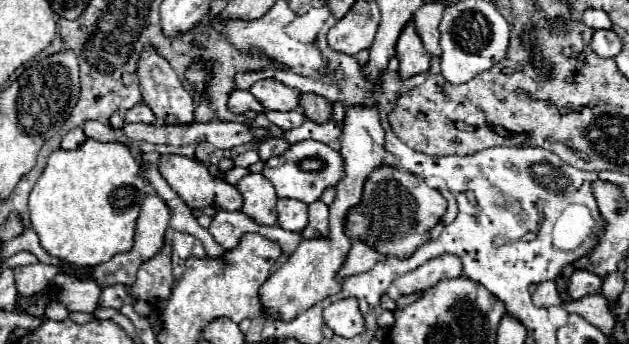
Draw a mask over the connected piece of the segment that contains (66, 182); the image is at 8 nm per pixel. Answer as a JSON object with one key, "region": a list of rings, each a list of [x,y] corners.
{"region":[[[86,139],[80,147],[50,153],[40,179],[30,193],[30,227],[40,237],[40,245],[48,255],[58,257],[74,267],[96,267],[110,261],[118,253],[126,253],[134,245],[134,227],[140,215],[140,205],[146,197],[146,181],[140,175],[140,163],[122,143],[100,143]]]}

